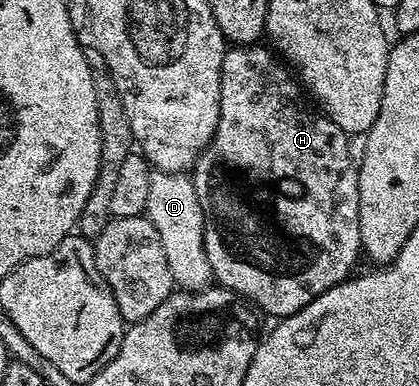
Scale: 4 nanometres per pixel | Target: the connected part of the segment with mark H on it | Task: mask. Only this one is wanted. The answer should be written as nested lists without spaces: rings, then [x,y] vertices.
[[[233,46],[226,51],[221,71],[219,122],[215,126],[215,134],[211,142],[197,157],[197,163],[191,169],[191,179],[199,194],[199,202],[203,206],[205,215],[205,249],[207,262],[211,262],[213,280],[220,287],[237,292],[264,315],[266,312],[269,316],[277,316],[273,318],[284,318],[303,310],[303,306],[315,302],[319,294],[331,290],[337,284],[342,284],[356,269],[353,267],[357,264],[357,255],[360,257],[363,252],[359,234],[358,165],[355,163],[355,152],[349,149],[350,137],[347,133],[330,116],[325,115],[324,111],[316,107],[309,108],[308,102],[305,101],[306,93],[295,79],[294,73],[268,47],[267,49],[261,47]]]

